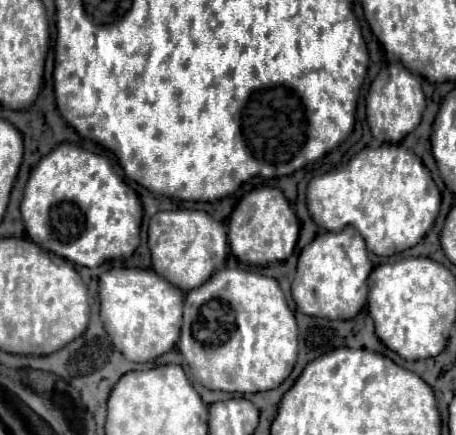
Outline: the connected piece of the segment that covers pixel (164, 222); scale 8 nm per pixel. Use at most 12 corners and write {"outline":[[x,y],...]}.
{"outline":[[205,211],[149,221],[155,273],[189,291],[229,255],[227,227]]}

